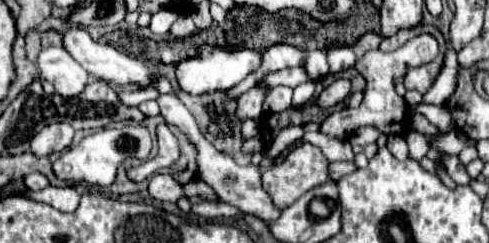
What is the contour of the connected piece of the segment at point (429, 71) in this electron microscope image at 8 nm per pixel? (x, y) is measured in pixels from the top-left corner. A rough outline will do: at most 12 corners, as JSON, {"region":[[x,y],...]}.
{"region":[[437,28],[439,54],[433,62],[409,70],[405,76],[407,90],[425,94],[431,88],[433,78],[441,72],[447,42]]}

